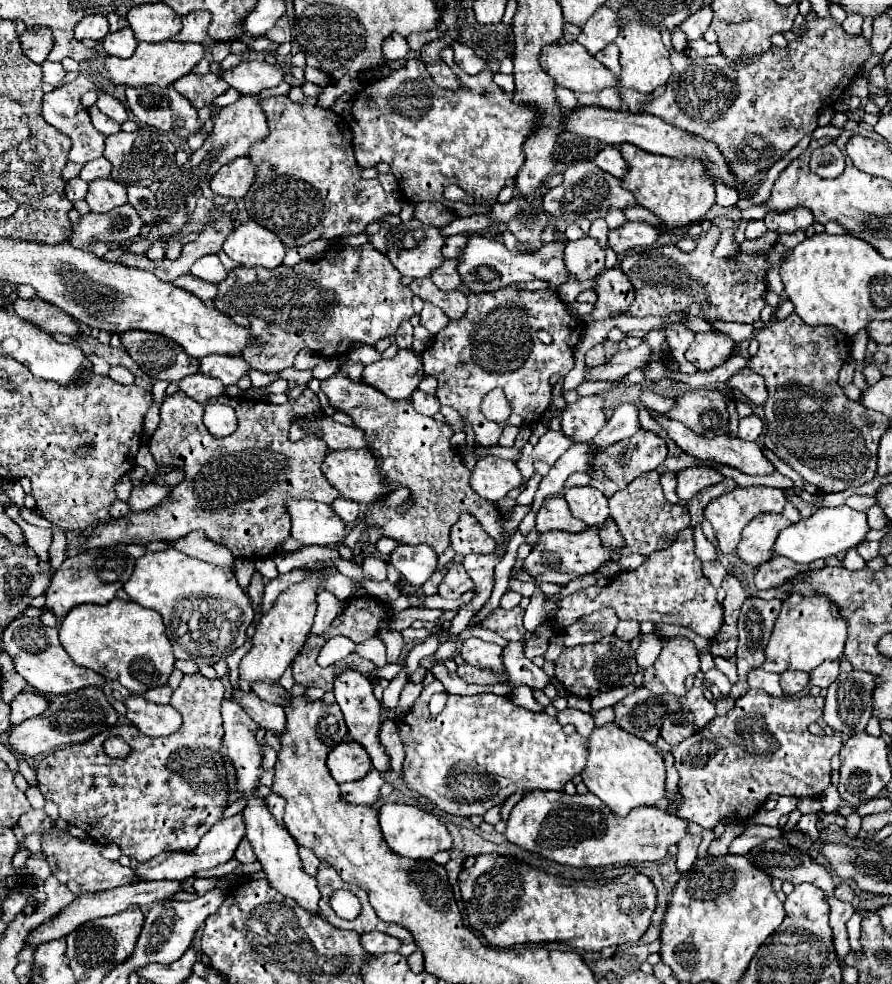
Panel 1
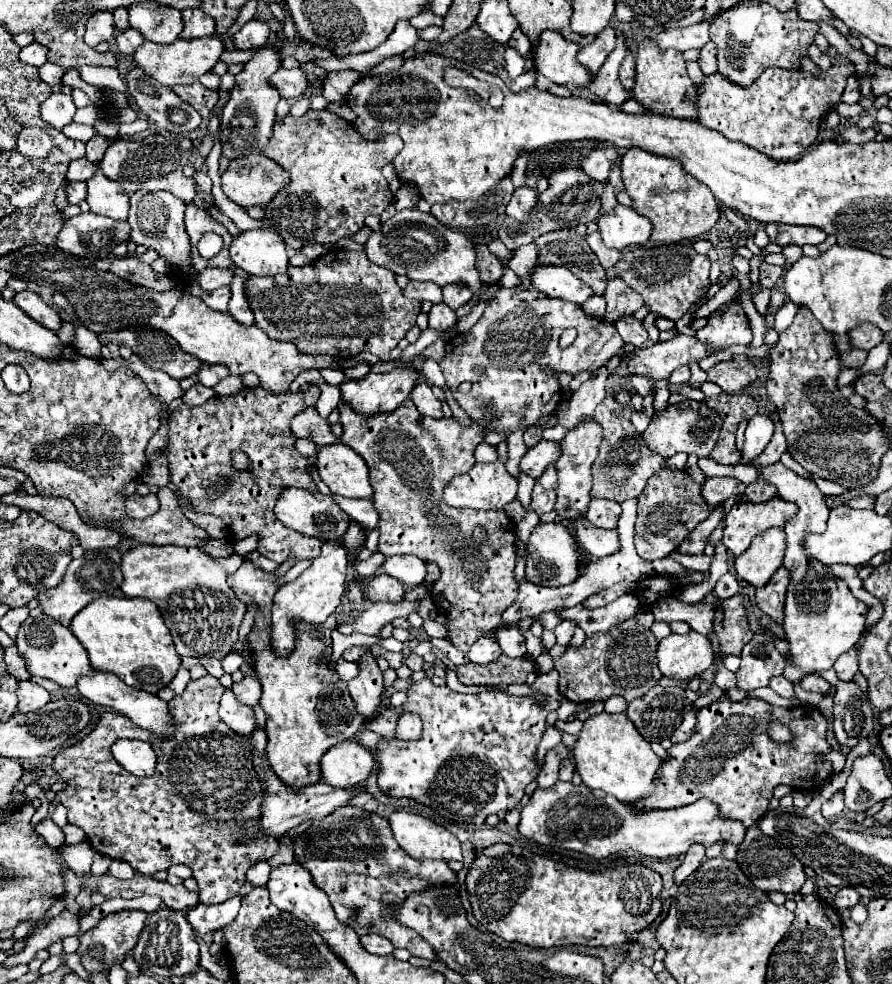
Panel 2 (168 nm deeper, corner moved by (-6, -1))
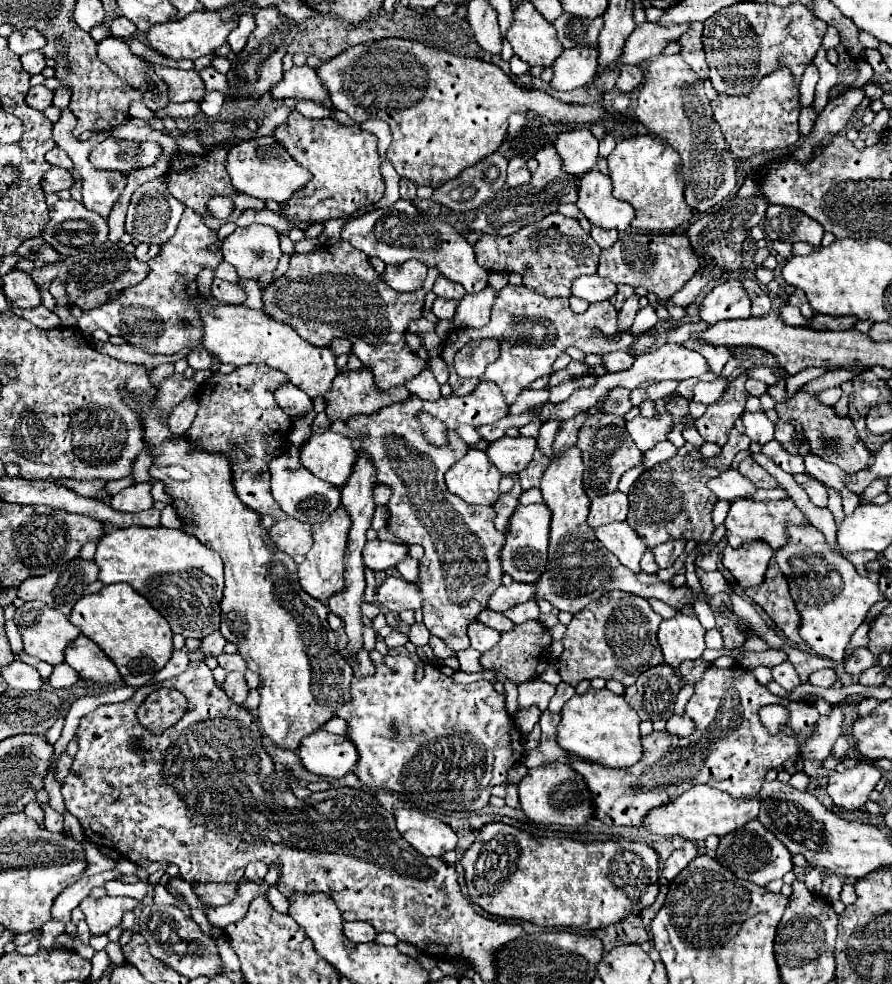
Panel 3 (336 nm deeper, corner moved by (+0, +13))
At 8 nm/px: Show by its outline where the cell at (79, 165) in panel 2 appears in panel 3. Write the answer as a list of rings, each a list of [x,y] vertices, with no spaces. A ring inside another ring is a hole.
[[[55,147],[53,151],[47,151],[45,159],[47,159],[47,163],[51,163],[53,167],[63,167],[63,169],[71,169],[71,167],[73,167],[73,161],[69,159],[69,155],[67,155],[63,149],[59,149],[59,147]]]

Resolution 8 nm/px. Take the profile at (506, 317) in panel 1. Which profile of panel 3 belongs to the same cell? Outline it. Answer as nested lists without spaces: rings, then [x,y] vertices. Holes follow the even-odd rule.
[[[507,285],[499,291],[493,311],[491,311],[491,323],[481,327],[481,329],[473,329],[473,327],[461,327],[461,329],[453,329],[443,345],[443,361],[449,367],[449,385],[453,387],[453,395],[469,395],[475,385],[479,381],[493,381],[501,391],[503,397],[507,401],[507,405],[511,407],[517,399],[517,395],[535,379],[553,373],[553,361],[565,353],[567,347],[577,347],[583,353],[609,353],[609,351],[629,351],[629,345],[633,343],[633,337],[627,331],[619,331],[617,327],[617,309],[605,301],[605,303],[595,303],[589,305],[589,309],[583,315],[575,315],[569,309],[569,299],[547,299],[543,295],[537,295],[529,289],[515,287],[515,285]],[[597,333],[605,335],[605,337],[613,337],[613,335],[621,335],[621,339],[617,343],[611,343],[607,339],[599,339]],[[483,337],[497,337],[501,341],[501,357],[491,363],[487,367],[487,371],[477,377],[477,379],[463,379],[453,371],[453,357],[457,353],[457,349],[461,349],[465,343],[475,341],[475,339],[483,339]]]

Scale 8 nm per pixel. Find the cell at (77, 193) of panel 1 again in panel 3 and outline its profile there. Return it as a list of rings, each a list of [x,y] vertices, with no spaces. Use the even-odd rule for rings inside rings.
[[[51,167],[41,179],[41,189],[45,193],[59,193],[63,189],[69,189],[71,185],[73,185],[71,173],[61,167]]]

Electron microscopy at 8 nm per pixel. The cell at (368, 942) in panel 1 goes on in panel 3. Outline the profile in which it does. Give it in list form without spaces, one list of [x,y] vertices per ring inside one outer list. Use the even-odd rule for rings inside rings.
[[[361,921],[345,923],[343,935],[353,943],[369,943],[369,941],[375,941],[375,937],[377,937],[375,929],[369,923],[361,923]]]

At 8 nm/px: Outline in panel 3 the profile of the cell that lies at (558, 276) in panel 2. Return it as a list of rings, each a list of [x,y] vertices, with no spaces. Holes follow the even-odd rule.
[[[587,275],[587,277],[577,277],[573,281],[571,291],[575,297],[585,299],[589,303],[603,303],[603,301],[609,301],[617,293],[617,285],[605,277]]]

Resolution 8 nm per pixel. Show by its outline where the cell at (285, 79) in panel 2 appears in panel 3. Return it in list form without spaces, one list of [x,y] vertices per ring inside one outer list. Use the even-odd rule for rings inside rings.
[[[309,65],[291,67],[289,71],[285,71],[283,79],[271,91],[271,97],[273,99],[283,99],[283,97],[311,99],[311,101],[319,101],[327,109],[333,109],[329,101],[329,93],[325,93],[325,85],[321,85],[317,71]]]

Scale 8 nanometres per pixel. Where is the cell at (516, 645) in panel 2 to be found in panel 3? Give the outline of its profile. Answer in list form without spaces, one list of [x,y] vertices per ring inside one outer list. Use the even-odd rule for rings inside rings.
[[[491,609],[481,611],[479,617],[477,617],[477,621],[485,623],[485,625],[489,625],[493,629],[497,629],[499,633],[505,633],[505,631],[511,631],[513,629],[513,623],[503,613],[497,613],[497,611],[491,611]]]

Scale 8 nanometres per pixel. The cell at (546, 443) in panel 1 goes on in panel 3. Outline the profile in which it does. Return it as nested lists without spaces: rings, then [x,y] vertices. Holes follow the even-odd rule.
[[[501,437],[489,443],[485,453],[503,475],[513,475],[527,467],[535,453],[535,443],[531,437]]]

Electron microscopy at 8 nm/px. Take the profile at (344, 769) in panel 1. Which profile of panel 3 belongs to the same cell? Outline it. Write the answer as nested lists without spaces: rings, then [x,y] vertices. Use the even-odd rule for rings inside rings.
[[[321,729],[301,741],[299,757],[307,771],[327,779],[339,779],[353,771],[359,759],[355,745],[345,735],[333,735]]]

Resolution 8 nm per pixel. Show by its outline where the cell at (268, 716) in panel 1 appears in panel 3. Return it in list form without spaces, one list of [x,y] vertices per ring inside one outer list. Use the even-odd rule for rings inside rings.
[[[221,653],[221,655],[217,657],[217,661],[219,661],[219,667],[223,667],[225,671],[245,671],[245,669],[247,669],[247,665],[245,665],[245,661],[239,657],[239,653],[237,653],[237,655]]]

